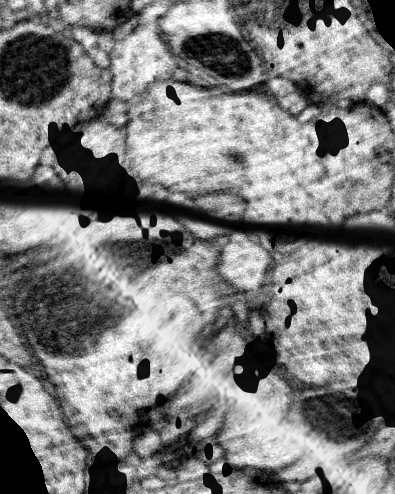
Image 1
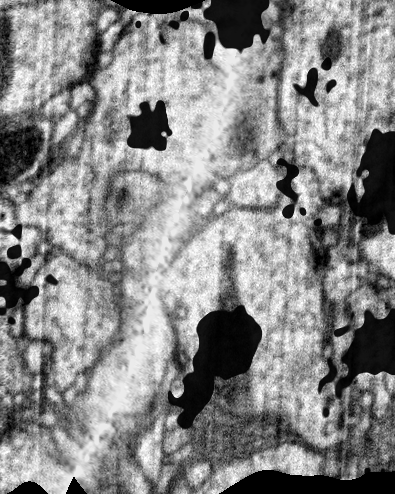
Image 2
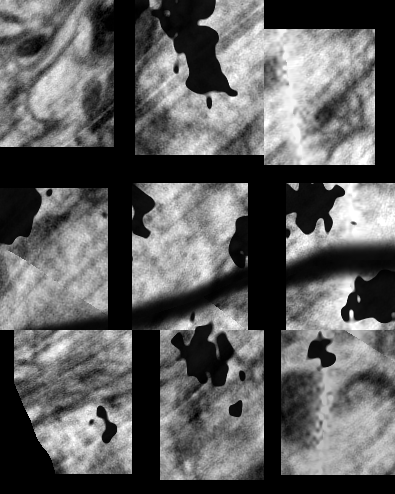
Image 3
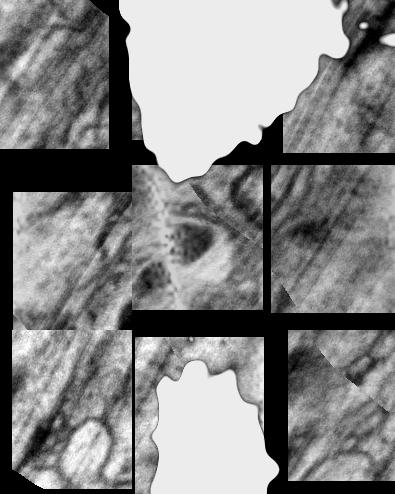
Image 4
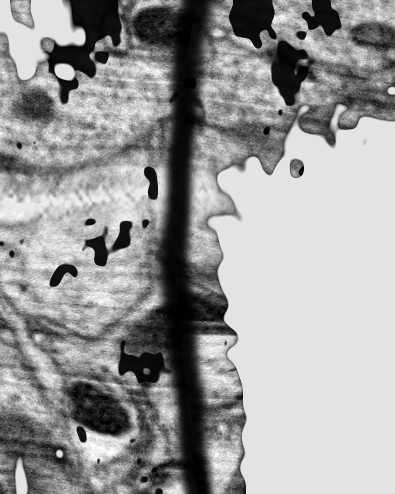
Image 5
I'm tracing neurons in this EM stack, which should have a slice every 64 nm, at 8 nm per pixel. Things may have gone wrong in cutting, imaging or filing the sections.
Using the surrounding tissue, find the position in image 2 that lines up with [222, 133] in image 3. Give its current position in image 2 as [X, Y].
[303, 156]

